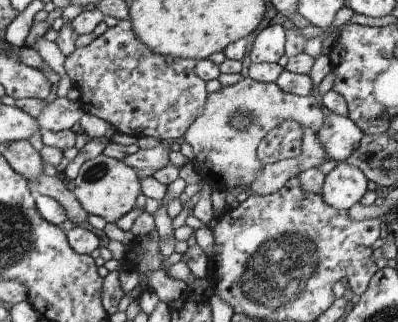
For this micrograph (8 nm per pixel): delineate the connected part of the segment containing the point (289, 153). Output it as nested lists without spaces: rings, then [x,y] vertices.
[[[296,121],[280,123],[263,137],[257,157],[262,167],[285,158],[296,158],[302,152],[302,129]]]

